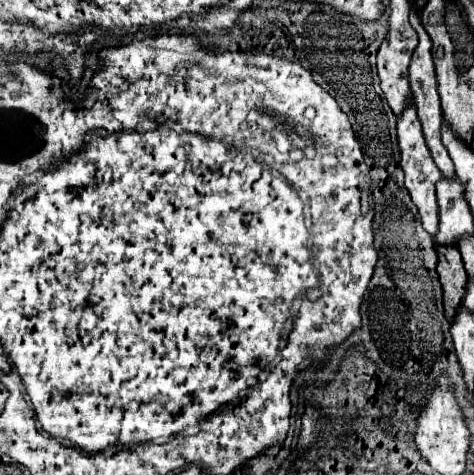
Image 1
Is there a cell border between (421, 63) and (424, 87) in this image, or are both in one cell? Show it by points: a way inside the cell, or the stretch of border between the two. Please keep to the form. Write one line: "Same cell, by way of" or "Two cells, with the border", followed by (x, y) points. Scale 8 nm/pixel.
Same cell, by way of (425, 86)

